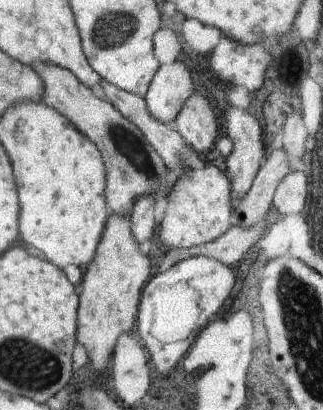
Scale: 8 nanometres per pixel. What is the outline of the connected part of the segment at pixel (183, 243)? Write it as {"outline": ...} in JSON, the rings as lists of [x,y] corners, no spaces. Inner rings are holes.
{"outline":[[[205,162],[199,169],[188,169],[172,185],[160,223],[160,240],[168,249],[195,247],[212,242],[232,226],[233,200],[230,179],[216,166]]]}

